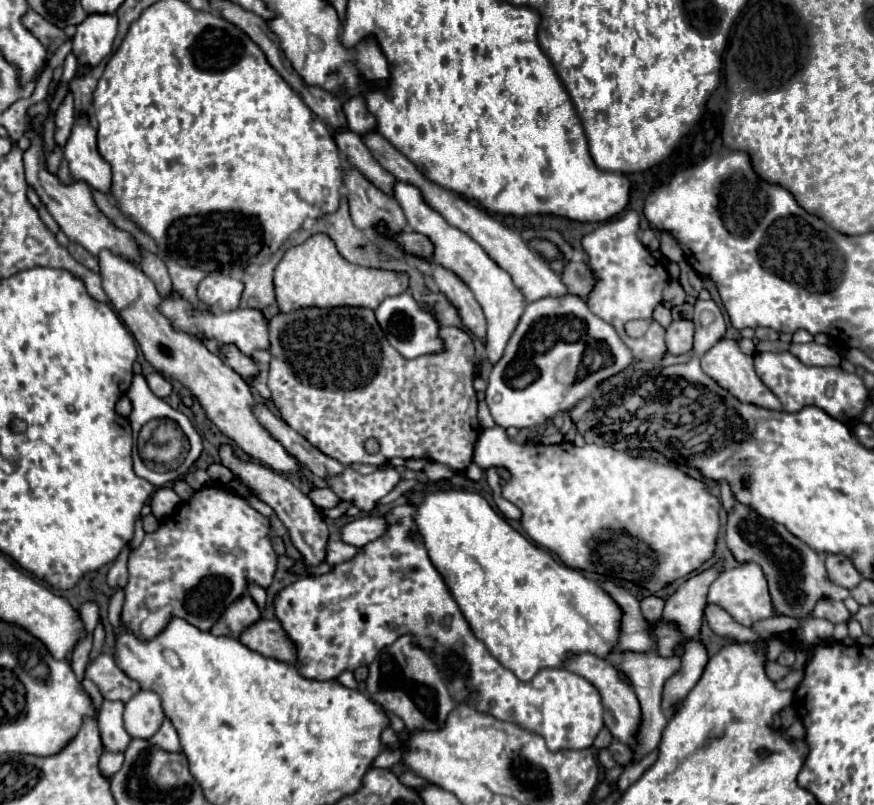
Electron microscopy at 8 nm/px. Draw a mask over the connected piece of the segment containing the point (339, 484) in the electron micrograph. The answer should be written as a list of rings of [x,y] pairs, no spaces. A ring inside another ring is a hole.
[[[350,466],[344,474],[328,480],[328,486],[342,498],[354,502],[362,512],[370,512],[376,508],[376,502],[386,496],[398,482],[402,480],[400,472],[394,468],[376,470],[374,474],[362,476],[354,472]]]

